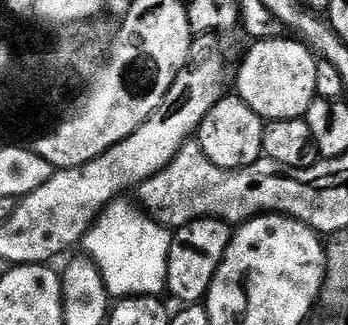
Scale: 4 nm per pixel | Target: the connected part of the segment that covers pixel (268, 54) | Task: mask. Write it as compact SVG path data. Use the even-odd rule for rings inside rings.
M301 39L260 40L242 60L238 68L237 95L241 96L263 121L301 120L316 98L316 70L319 61Z

